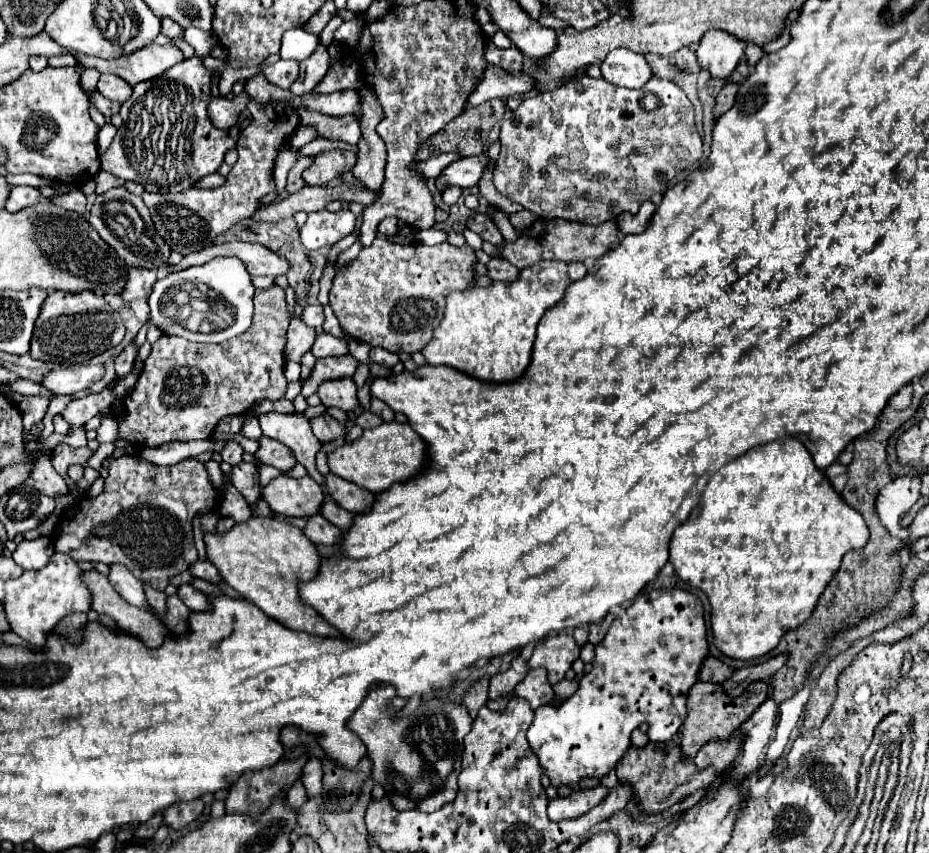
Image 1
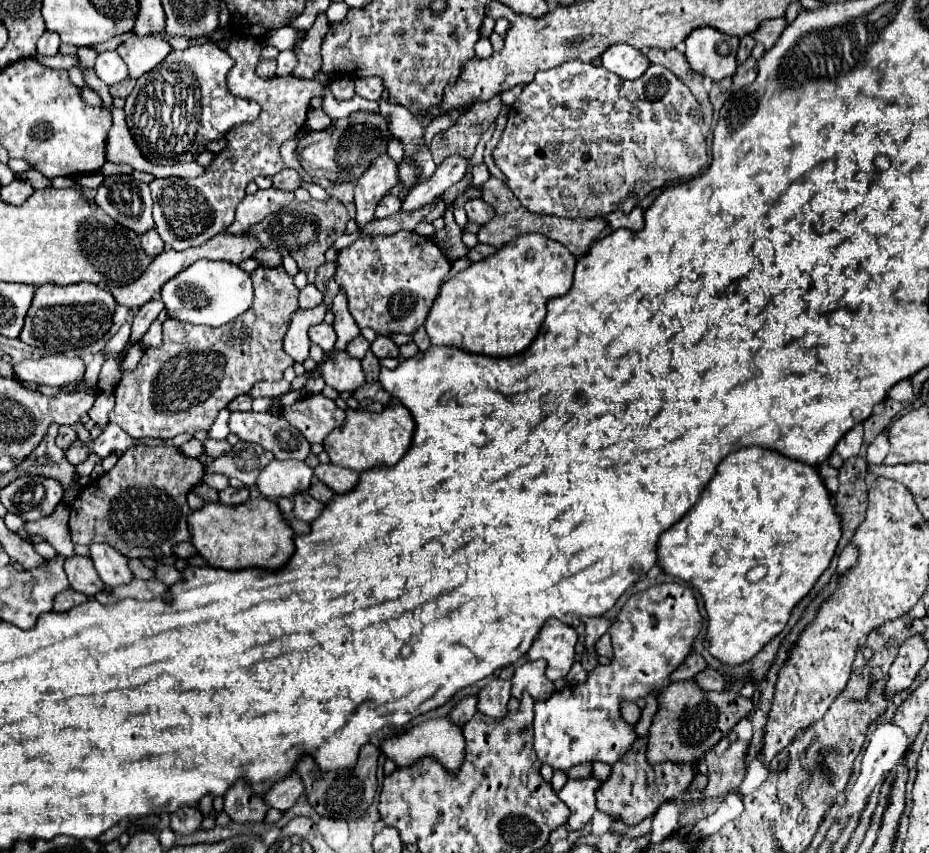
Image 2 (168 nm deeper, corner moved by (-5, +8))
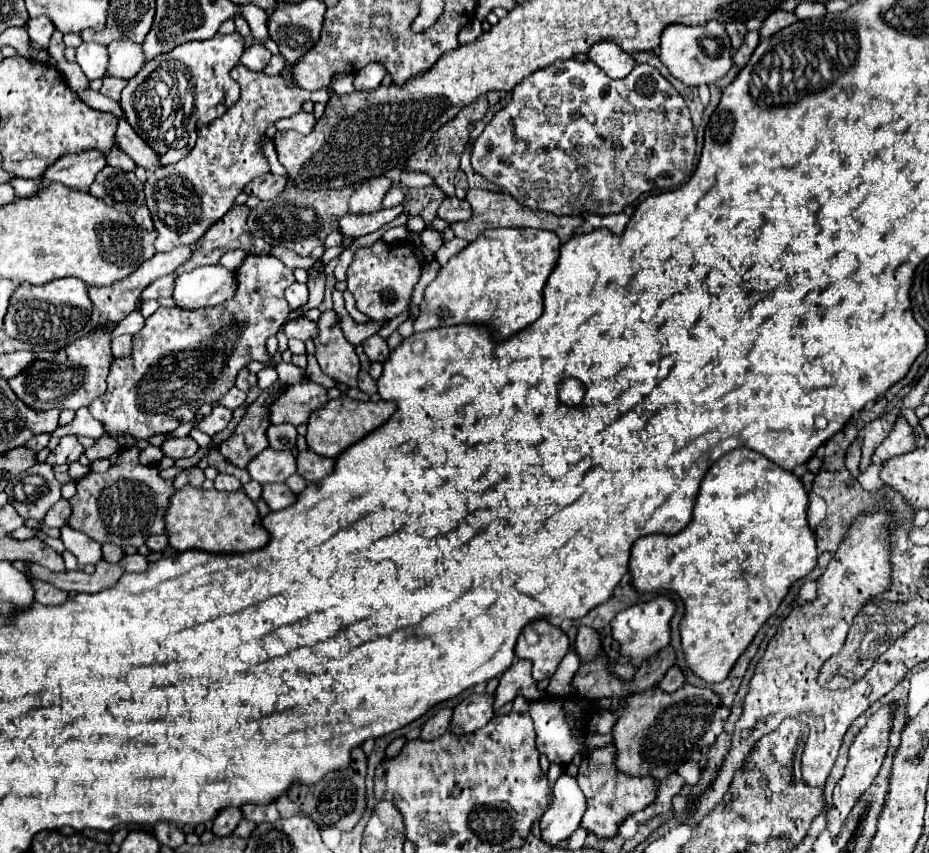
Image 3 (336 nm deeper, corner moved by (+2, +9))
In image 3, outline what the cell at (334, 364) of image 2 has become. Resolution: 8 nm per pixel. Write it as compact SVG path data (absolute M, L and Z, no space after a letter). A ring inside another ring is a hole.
M333 309L321 313L317 329L319 335L313 343L321 371L345 387L357 387L357 373L361 369L359 357L355 353L355 345L345 339L337 313Z

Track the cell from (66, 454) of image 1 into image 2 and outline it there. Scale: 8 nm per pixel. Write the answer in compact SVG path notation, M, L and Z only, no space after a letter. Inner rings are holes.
M60 426L58 436L56 436L56 446L58 446L58 448L68 450L76 440L78 440L78 434L74 432L72 426Z

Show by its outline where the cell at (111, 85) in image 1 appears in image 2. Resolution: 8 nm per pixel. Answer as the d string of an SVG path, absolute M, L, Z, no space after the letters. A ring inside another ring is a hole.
M116 50L98 54L94 72L96 72L96 76L98 76L100 80L104 80L108 86L118 84L118 82L122 82L124 78L128 78L128 68L126 68L124 60L118 56Z

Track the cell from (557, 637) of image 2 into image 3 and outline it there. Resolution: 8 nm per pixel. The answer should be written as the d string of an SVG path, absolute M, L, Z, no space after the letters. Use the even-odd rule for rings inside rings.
M533 621L523 627L515 645L515 655L519 659L529 659L533 663L533 679L543 681L555 673L567 649L569 639L559 627L545 621Z

